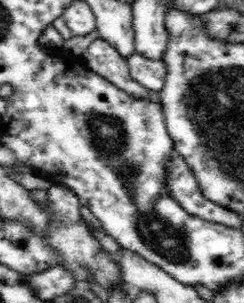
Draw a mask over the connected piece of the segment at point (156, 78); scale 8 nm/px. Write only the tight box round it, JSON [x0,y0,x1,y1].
[127,51,166,92]

